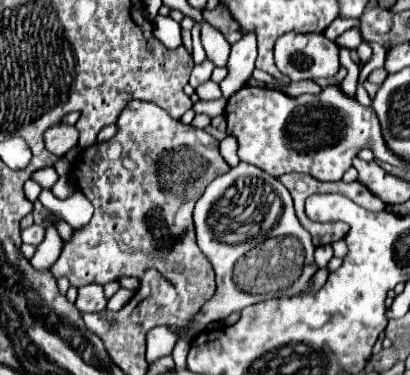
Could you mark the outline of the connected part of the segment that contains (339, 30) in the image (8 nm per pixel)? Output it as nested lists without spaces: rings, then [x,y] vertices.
[[[337,18],[330,24],[330,26],[325,30],[324,35],[332,40],[335,41],[340,34],[344,33],[345,31],[349,30],[354,26],[360,26],[359,19],[343,19]]]

